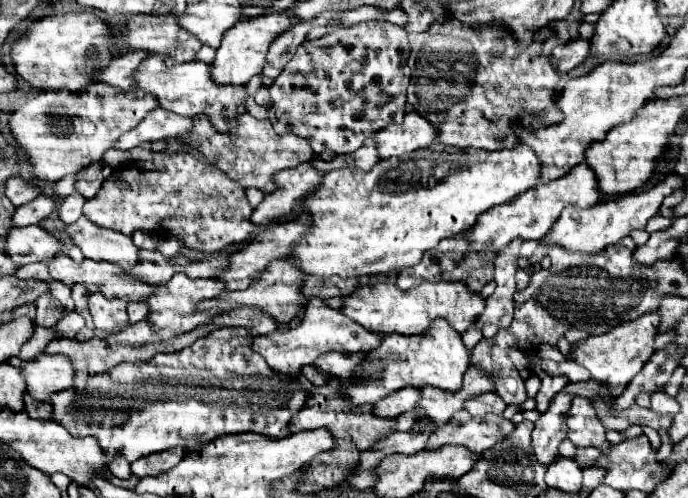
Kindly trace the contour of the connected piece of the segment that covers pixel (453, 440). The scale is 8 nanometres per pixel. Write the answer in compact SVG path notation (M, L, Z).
M458 412L446 426L438 428L426 448L440 448L446 444L458 444L468 448L470 452L482 454L492 448L500 440L504 440L510 432L514 432L514 424L506 418L472 418L468 412Z

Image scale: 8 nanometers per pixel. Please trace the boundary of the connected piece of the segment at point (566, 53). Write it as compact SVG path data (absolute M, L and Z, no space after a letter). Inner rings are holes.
M576 38L576 40L566 42L564 46L554 48L552 60L556 60L556 68L560 68L560 72L564 74L576 68L578 64L582 64L588 54L590 54L590 40Z

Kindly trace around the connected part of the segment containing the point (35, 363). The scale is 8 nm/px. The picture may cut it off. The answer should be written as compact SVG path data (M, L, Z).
M40 354L32 362L22 364L26 390L34 400L46 402L52 394L72 388L76 368L68 356Z

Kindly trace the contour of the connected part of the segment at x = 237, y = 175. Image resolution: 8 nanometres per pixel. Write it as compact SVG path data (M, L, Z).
M247 112L240 114L237 120L239 126L236 130L218 132L210 120L206 120L206 116L196 116L192 136L184 142L202 150L212 162L218 164L222 172L242 182L244 188L248 188L248 180L254 176L272 176L278 170L300 166L304 160L312 158L310 144L304 138L296 134L276 134L274 126L268 120L258 120Z

